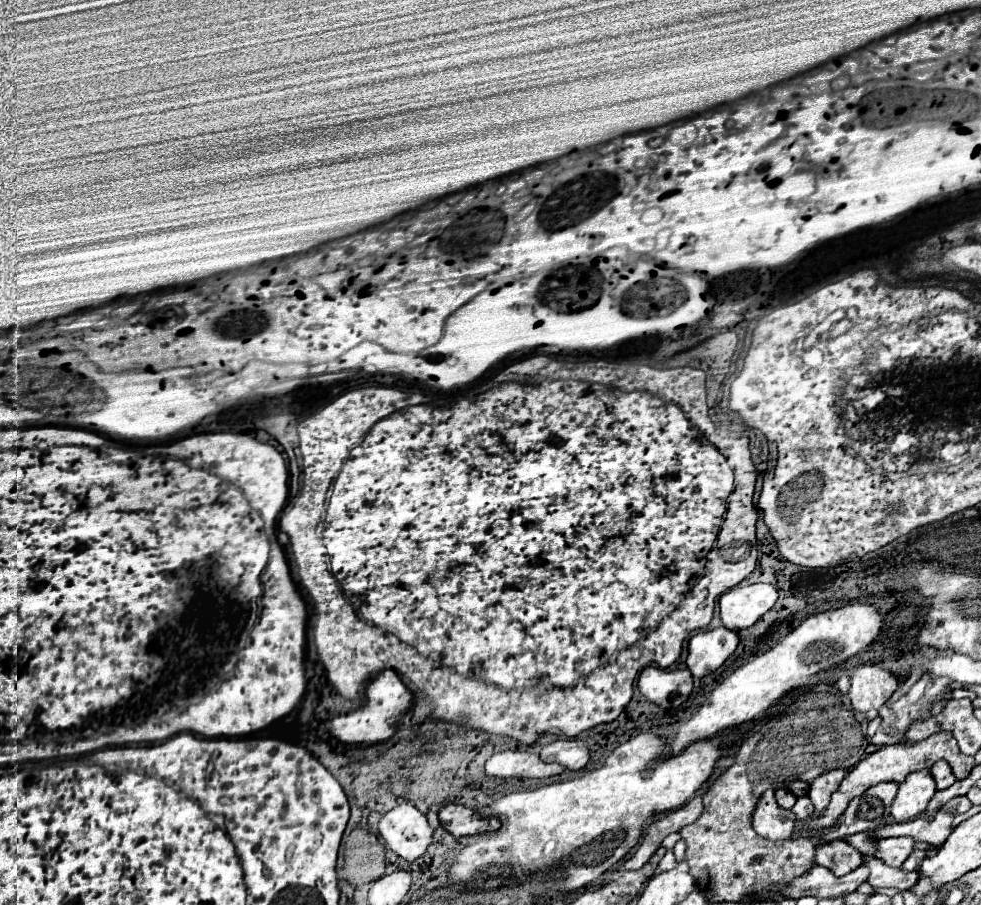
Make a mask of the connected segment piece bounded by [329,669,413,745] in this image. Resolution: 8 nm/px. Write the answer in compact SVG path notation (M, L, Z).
M387 669L381 671L367 687L367 703L365 707L347 713L347 715L337 715L329 721L331 733L343 741L343 743L353 743L353 745L369 745L377 741L385 741L395 733L395 721L401 713L405 713L411 707L413 695L407 691L407 687L401 683L395 671Z

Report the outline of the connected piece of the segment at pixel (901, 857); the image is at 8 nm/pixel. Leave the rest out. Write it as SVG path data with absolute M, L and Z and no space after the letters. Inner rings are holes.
M891 837L879 841L877 859L885 861L891 867L901 867L901 863L915 851L915 839L913 837Z

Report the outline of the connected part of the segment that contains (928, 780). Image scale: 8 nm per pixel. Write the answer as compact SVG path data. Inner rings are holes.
M927 769L911 773L903 783L899 783L899 791L891 803L893 819L899 823L915 819L927 809L935 791L935 781Z

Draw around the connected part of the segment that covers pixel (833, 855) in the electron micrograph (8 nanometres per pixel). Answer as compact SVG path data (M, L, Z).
M843 839L817 845L817 865L827 867L833 875L843 877L863 863L863 855Z

